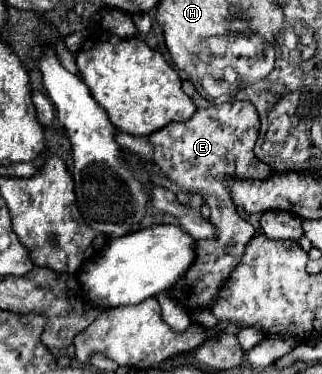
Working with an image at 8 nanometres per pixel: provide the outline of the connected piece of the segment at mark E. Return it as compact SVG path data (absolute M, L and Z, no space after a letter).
M184 81L184 91L196 105L196 113L186 123L170 123L162 131L156 131L146 137L132 137L128 133L114 133L114 139L122 149L128 149L142 159L156 163L170 181L192 187L198 191L206 205L210 207L210 221L216 227L214 239L200 239L194 243L196 259L188 271L174 283L170 289L172 299L176 299L188 313L210 309L214 299L218 299L222 287L228 283L232 271L244 255L248 241L254 237L254 227L244 221L230 197L226 177L236 175L242 179L266 179L272 169L256 159L254 145L258 139L258 113L248 101L232 101L224 105L214 105L198 95L196 87L190 81Z

